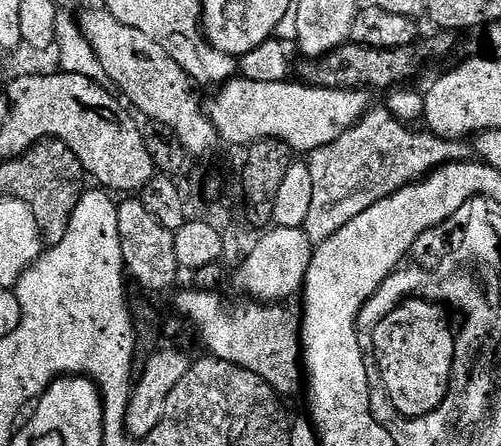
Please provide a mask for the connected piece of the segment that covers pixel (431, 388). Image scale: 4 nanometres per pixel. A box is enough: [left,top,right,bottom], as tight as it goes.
[374,299,456,418]

